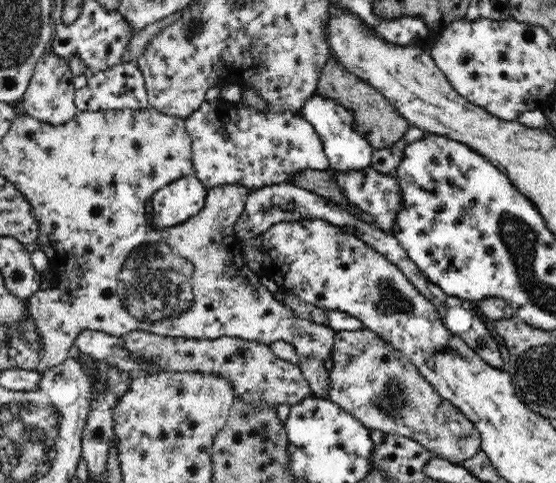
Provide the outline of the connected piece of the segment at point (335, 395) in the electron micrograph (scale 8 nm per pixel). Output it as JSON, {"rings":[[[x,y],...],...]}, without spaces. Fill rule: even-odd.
{"rings":[[[369,328],[336,332],[330,358],[333,361],[333,367],[328,373],[326,397],[355,416],[365,427],[415,440],[431,450],[435,457],[454,464],[462,463],[482,450],[480,433],[469,418],[450,401],[443,399],[403,353]]]}

